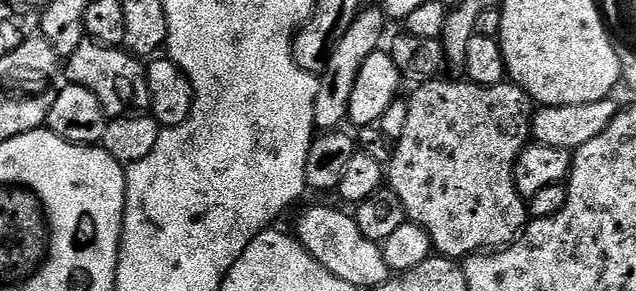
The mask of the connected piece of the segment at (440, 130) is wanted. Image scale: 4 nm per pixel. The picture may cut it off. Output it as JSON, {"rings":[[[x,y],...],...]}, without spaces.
{"rings":[[[437,78],[425,84],[415,85],[411,89],[412,97],[407,97],[406,100],[408,113],[406,114],[406,124],[402,129],[402,138],[395,141],[391,159],[386,164],[386,184],[398,198],[398,202],[402,202],[405,217],[422,230],[426,230],[433,249],[439,255],[446,257],[447,260],[460,262],[469,256],[483,253],[485,250],[507,248],[523,232],[524,225],[530,219],[527,203],[520,197],[514,186],[514,166],[518,154],[530,143],[530,125],[534,115],[534,104],[528,93],[523,92],[517,84],[511,82],[482,86],[481,84],[465,82],[463,79],[461,79],[462,81],[444,79]]]}

